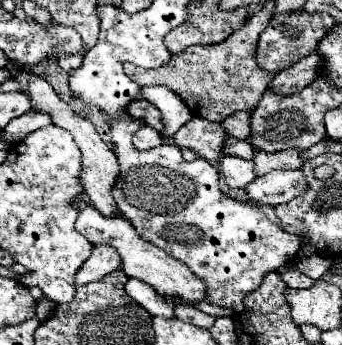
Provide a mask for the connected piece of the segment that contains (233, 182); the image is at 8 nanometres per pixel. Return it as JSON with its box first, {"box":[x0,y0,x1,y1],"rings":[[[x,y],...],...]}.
{"box":[219,155,257,187],"rings":[[[225,155],[219,163],[219,169],[229,187],[245,187],[247,183],[251,183],[257,177],[253,161],[245,161],[241,157]]]}

